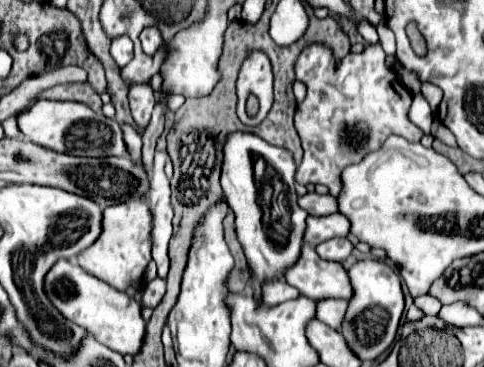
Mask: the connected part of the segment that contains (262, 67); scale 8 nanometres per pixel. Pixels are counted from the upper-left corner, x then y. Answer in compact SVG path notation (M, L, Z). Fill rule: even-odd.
M252 50L244 60L236 80L236 94L238 94L236 114L242 124L256 126L266 118L274 102L273 81L274 76L268 56L260 50ZM250 94L254 94L260 100L256 116L248 116L246 112L246 100Z

